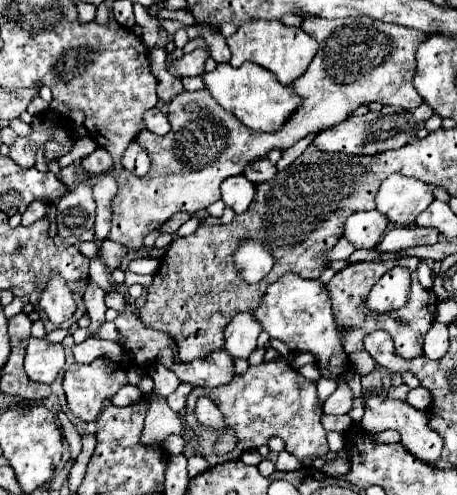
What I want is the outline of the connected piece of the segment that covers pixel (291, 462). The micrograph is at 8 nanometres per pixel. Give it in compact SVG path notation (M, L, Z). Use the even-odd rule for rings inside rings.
M279 452L279 460L275 462L275 468L277 470L299 470L301 468L301 462L295 458L295 456L291 456L289 452Z

